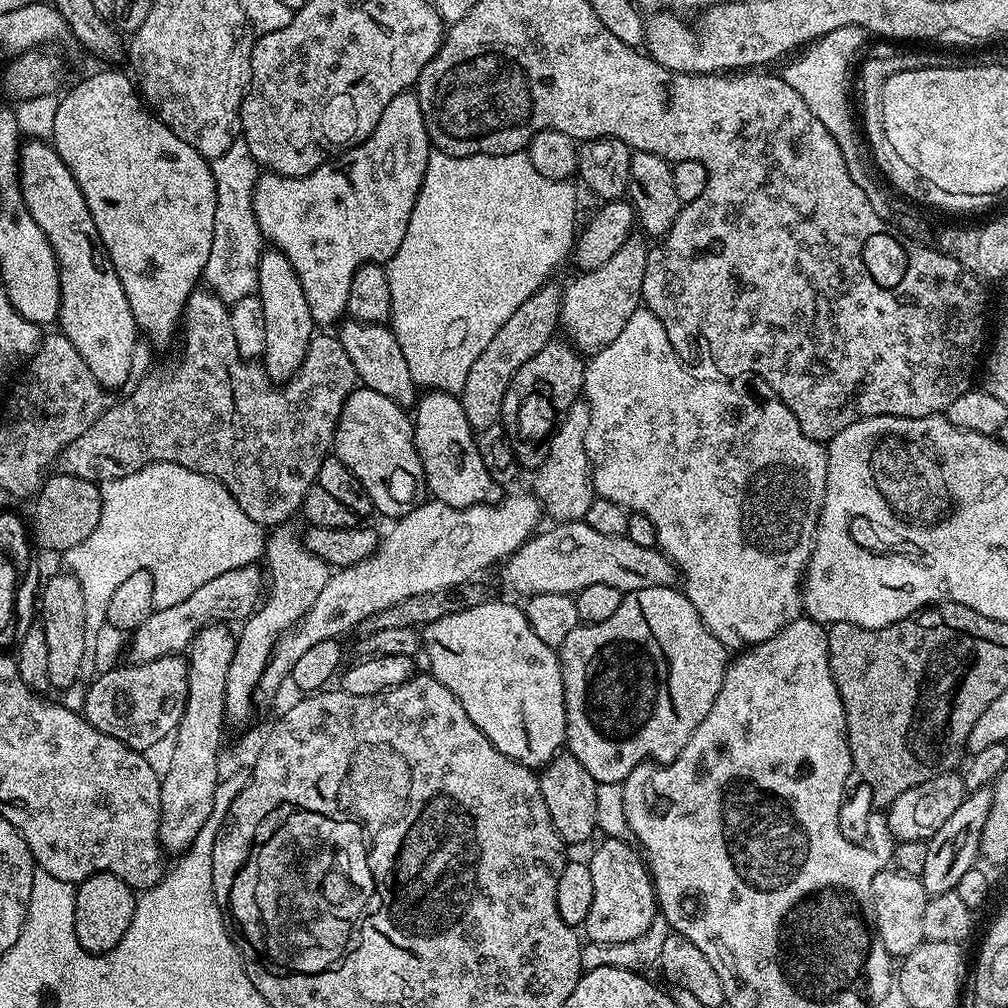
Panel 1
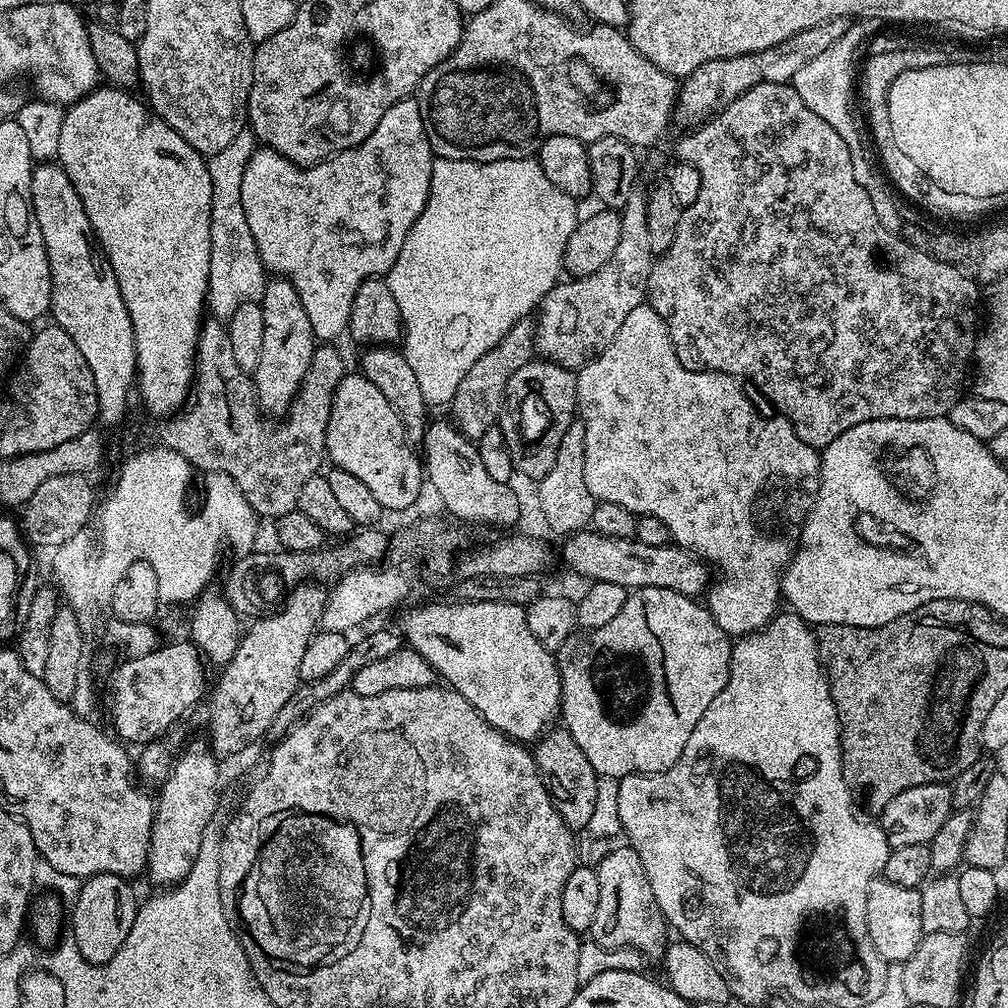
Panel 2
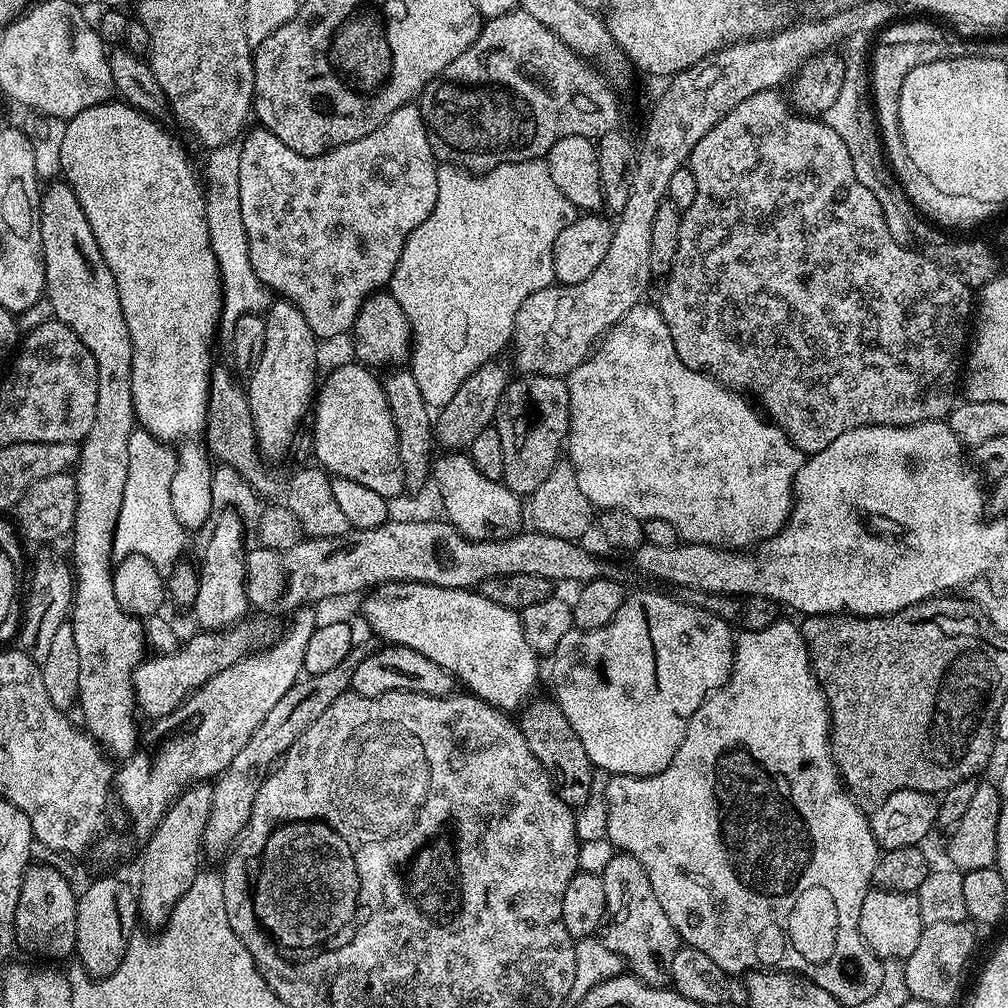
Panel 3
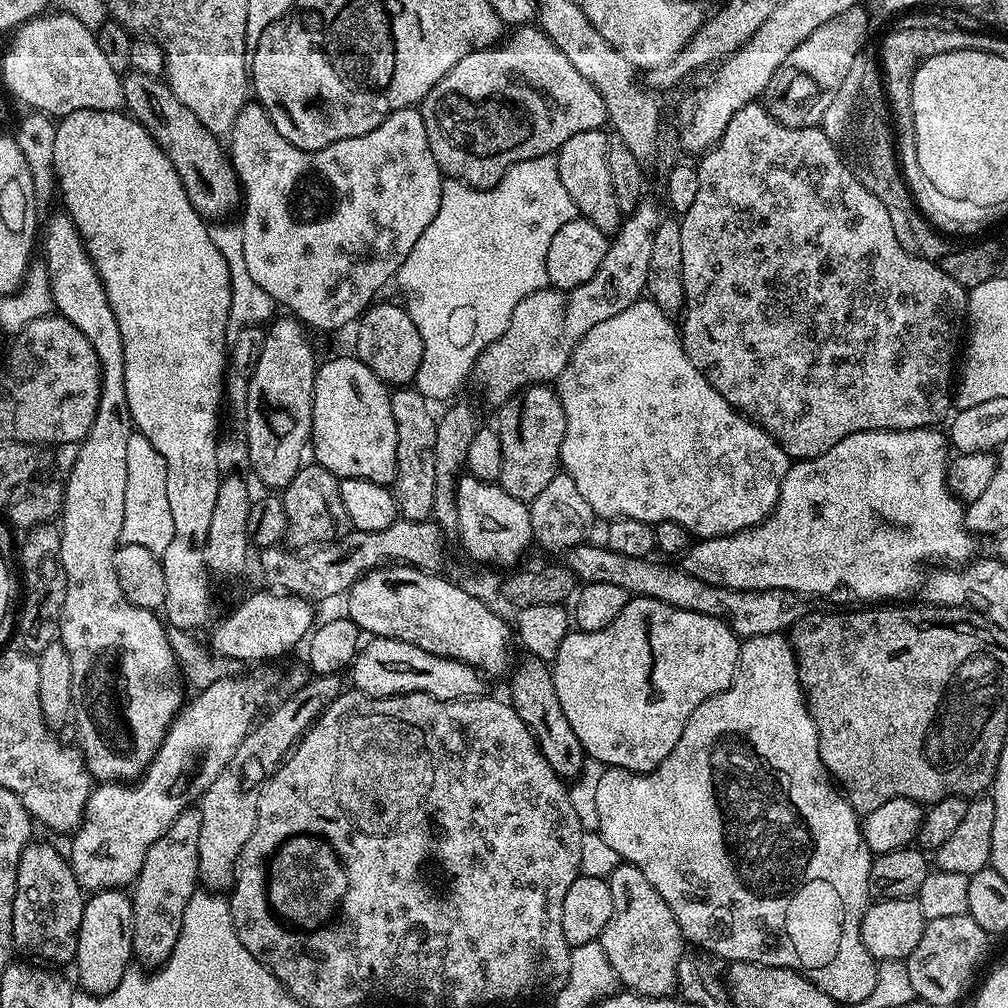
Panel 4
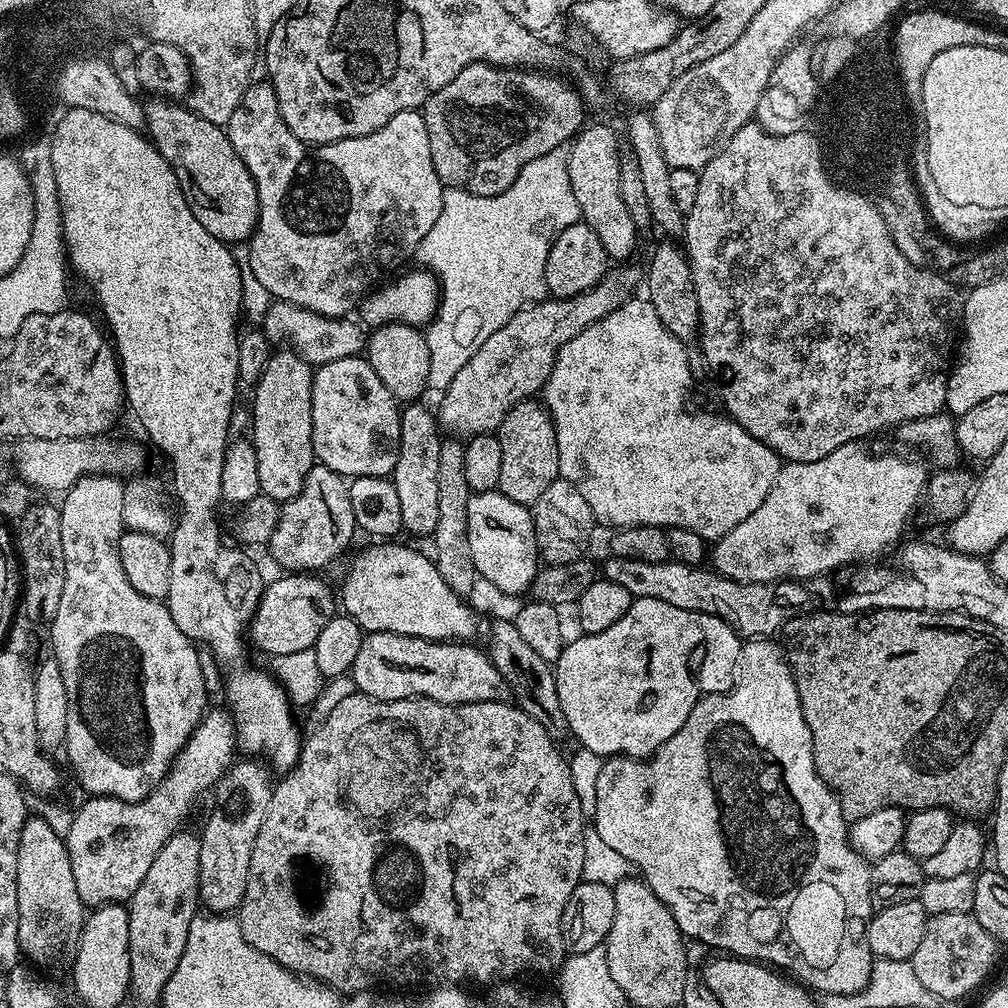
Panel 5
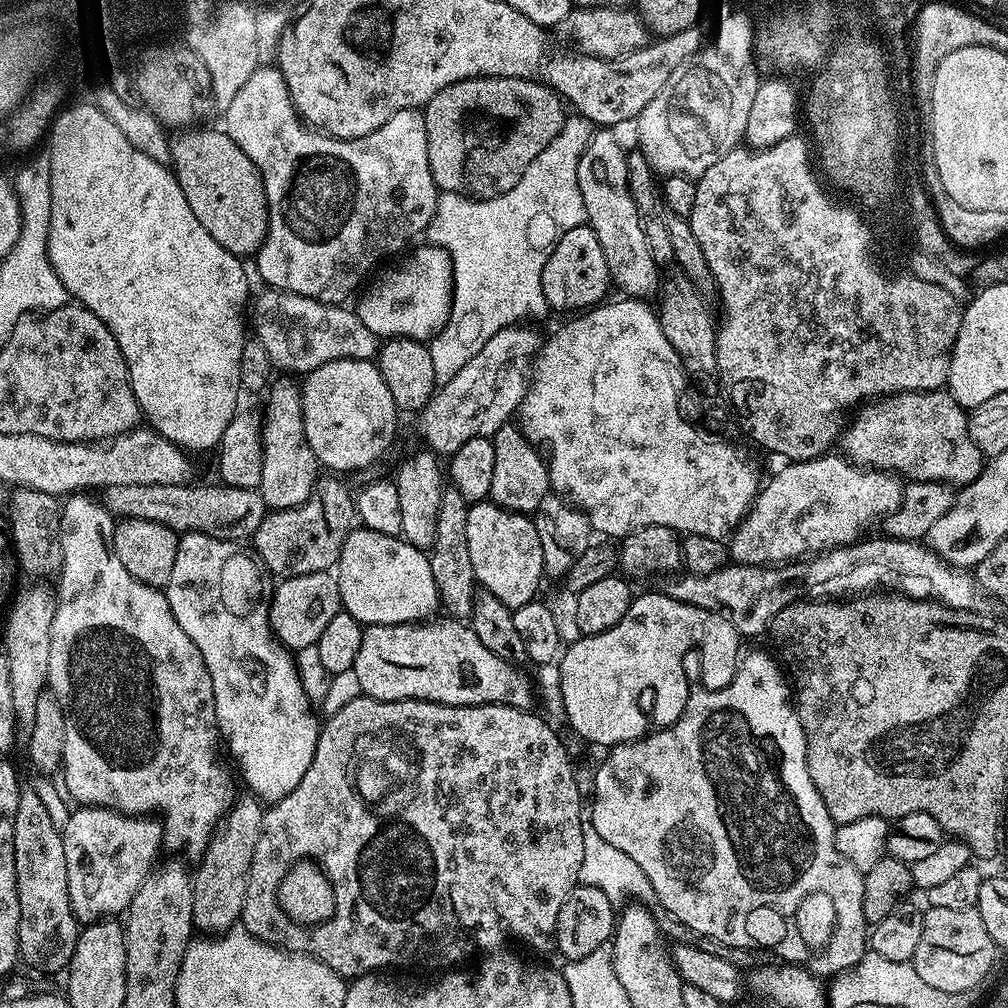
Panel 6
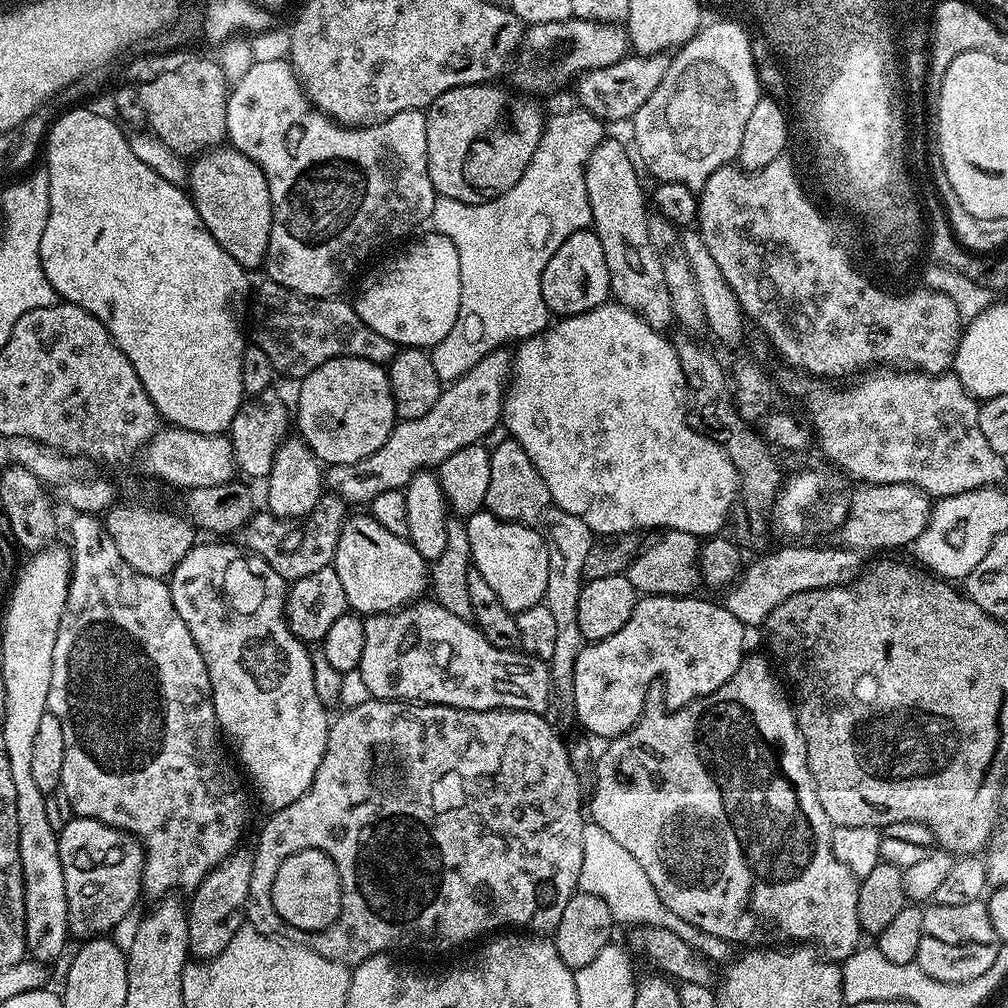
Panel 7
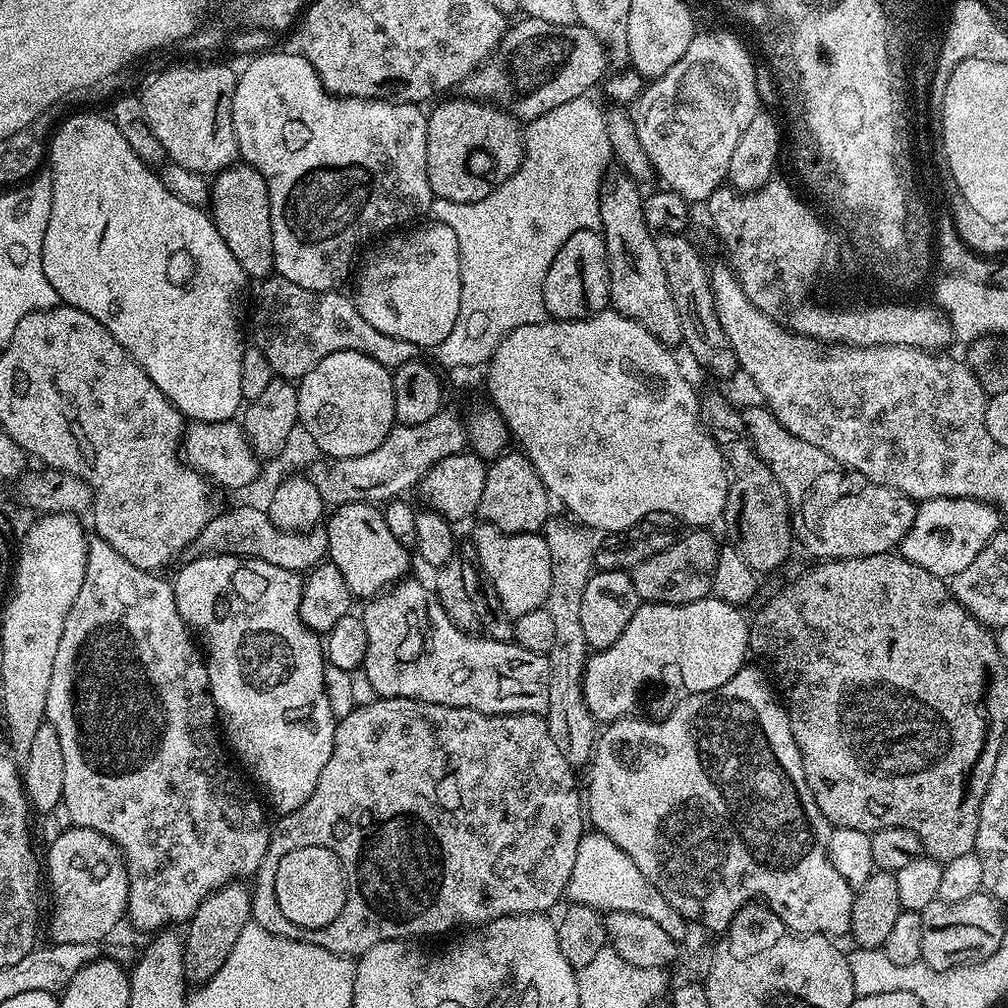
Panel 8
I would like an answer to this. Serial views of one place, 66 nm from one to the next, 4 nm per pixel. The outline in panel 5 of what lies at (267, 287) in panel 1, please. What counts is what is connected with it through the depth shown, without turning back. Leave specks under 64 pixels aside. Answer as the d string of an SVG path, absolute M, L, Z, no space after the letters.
M276 350L250 400L250 439L258 458L258 482L263 495L283 502L294 498L310 474L312 454L312 378L313 365L291 350Z

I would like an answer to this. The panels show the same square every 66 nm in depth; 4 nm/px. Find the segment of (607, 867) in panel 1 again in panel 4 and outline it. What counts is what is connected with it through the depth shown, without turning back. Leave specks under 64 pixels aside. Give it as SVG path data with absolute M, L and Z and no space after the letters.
M622 862L607 877L610 886L610 898L614 898L614 914L610 922L606 922L606 930L600 935L600 945L610 958L610 966L616 971L617 981L627 991L636 992L640 996L650 998L672 998L678 992L678 962L686 954L686 941L674 914L670 914L670 906L662 899L662 894L650 886L646 874L630 863Z

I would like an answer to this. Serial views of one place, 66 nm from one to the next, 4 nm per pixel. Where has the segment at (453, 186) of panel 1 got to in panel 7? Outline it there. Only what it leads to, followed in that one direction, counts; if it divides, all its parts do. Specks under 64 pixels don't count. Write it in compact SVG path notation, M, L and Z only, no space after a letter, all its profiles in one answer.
M583 110L575 111L547 117L544 133L538 142L538 150L534 150L530 166L526 166L522 178L518 178L518 182L510 190L485 204L463 204L445 196L437 196L434 202L431 227L454 242L462 278L462 294L454 330L450 330L450 334L446 334L446 338L442 338L442 342L438 342L430 352L434 370L438 370L441 382L457 380L471 370L487 352L507 345L507 340L526 340L549 327L550 313L542 298L542 270L546 270L546 262L554 258L558 246L562 246L562 242L566 242L570 234L592 227L592 211L584 171L592 151L606 138L605 125L597 116Z

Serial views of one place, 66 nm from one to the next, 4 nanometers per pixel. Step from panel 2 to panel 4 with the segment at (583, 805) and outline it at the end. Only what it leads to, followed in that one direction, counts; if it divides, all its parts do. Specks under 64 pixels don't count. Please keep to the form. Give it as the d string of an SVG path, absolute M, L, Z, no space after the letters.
M525 655L523 659L524 661L520 665L517 663L510 672L510 677L512 676L510 703L518 718L522 718L522 722L526 722L526 726L532 731L541 754L546 758L546 762L550 762L550 770L554 770L554 774L561 780L571 782L584 768L584 760L586 761L584 747L578 734L570 730L570 722L566 722L566 714L562 714L558 694L554 694L551 667L537 656Z

